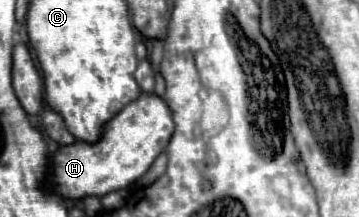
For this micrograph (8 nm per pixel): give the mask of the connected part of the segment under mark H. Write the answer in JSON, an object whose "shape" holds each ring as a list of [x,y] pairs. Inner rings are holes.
{"shape":[[[141,94],[133,104],[127,104],[109,124],[105,124],[105,132],[101,132],[101,140],[89,144],[83,140],[75,140],[69,146],[59,146],[59,150],[49,158],[49,164],[53,164],[53,184],[57,184],[57,192],[61,192],[61,198],[79,200],[85,196],[103,196],[121,188],[131,186],[137,178],[141,178],[153,160],[165,150],[171,134],[175,130],[171,110],[165,104],[163,98],[155,94]]]}

